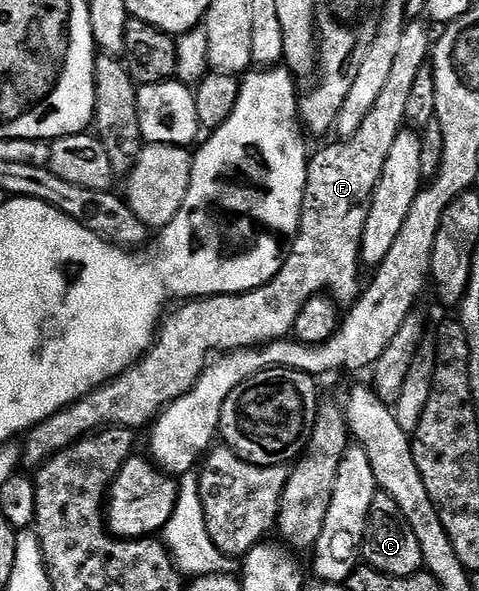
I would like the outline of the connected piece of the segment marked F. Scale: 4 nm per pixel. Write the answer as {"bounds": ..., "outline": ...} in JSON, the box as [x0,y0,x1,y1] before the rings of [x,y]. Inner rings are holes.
{"bounds":[21,19,433,470],"outline":[[[411,19],[404,24],[389,80],[381,90],[377,103],[373,103],[373,111],[365,115],[365,123],[361,123],[357,135],[340,140],[338,142],[340,145],[331,145],[328,149],[317,150],[316,153],[314,150],[310,154],[307,162],[307,182],[303,192],[303,210],[299,220],[299,236],[292,243],[281,271],[277,271],[272,281],[256,289],[250,289],[248,293],[191,299],[180,304],[178,306],[180,309],[176,313],[168,312],[162,318],[161,328],[151,348],[139,358],[136,364],[130,365],[121,376],[107,381],[89,395],[77,399],[77,403],[65,407],[57,415],[27,430],[21,441],[21,465],[24,470],[38,470],[39,466],[45,464],[53,455],[65,451],[65,447],[77,444],[88,433],[108,427],[132,431],[140,431],[139,429],[143,428],[146,430],[168,405],[181,399],[181,395],[185,395],[194,387],[203,370],[207,368],[212,355],[231,353],[235,349],[254,349],[260,345],[268,345],[271,341],[284,340],[294,330],[297,315],[301,315],[301,307],[305,307],[309,299],[328,293],[343,307],[350,307],[359,300],[361,296],[359,252],[361,235],[365,231],[365,219],[369,219],[371,200],[381,179],[381,171],[385,171],[385,159],[389,159],[389,150],[393,148],[397,135],[404,132],[408,124],[406,107],[413,83],[416,82],[421,67],[429,63],[429,54],[433,48],[433,33],[427,30],[428,22],[423,21]]]}

